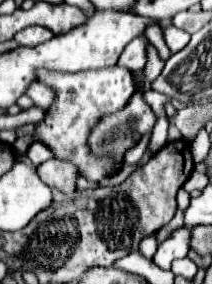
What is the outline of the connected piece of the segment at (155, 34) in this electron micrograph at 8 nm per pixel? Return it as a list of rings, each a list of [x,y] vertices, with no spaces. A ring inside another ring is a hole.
[[[152,24],[145,30],[145,35],[148,40],[156,47],[160,58],[166,61],[171,56],[171,51],[167,47],[164,38],[163,31],[159,24]]]

